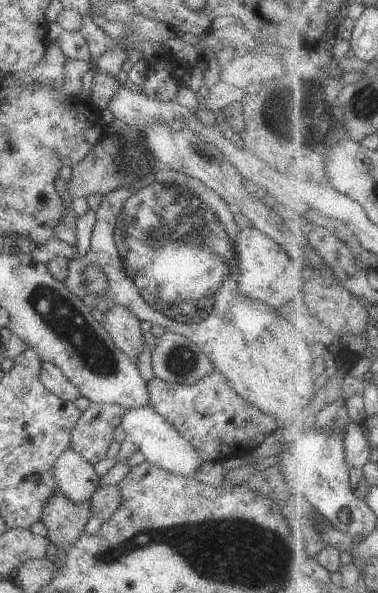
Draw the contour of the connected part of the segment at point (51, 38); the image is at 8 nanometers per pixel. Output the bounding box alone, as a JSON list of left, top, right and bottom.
[46,22,91,63]

